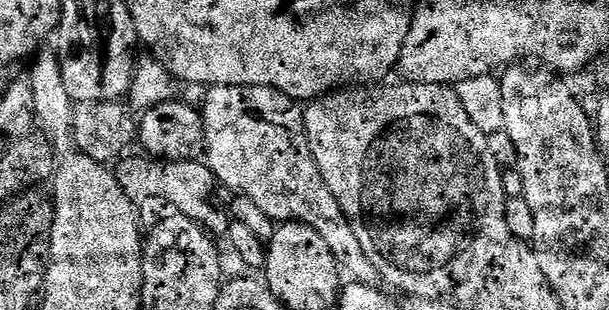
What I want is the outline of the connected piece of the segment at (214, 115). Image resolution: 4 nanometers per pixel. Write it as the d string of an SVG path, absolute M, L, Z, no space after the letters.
M218 87L206 92L201 106L203 116L203 146L207 168L213 172L216 180L223 183L231 191L240 191L257 210L271 219L279 219L280 224L304 223L317 233L321 233L321 241L329 245L335 258L336 268L351 274L350 278L361 285L379 287L383 283L381 273L377 273L373 261L365 257L365 249L361 249L361 241L357 241L357 233L353 233L353 225L343 216L341 205L337 205L337 197L329 193L317 165L313 161L313 153L309 149L309 141L303 124L304 108L296 100L285 93L271 95L271 87L267 95L263 91L251 91L251 99L247 99L247 91L221 91Z

